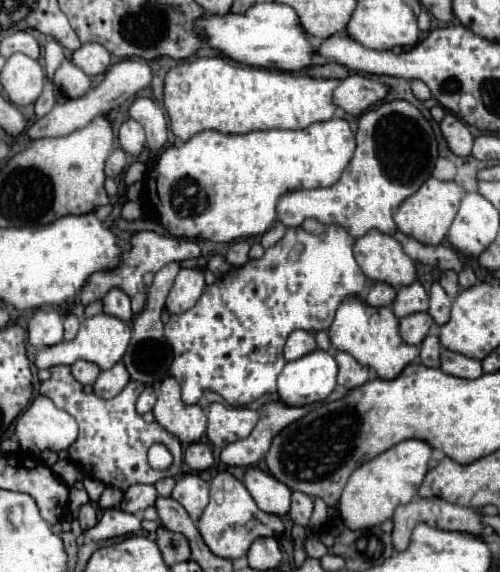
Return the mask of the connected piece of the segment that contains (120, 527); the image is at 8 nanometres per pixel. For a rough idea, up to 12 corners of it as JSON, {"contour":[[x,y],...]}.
{"contour":[[106,509],[102,519],[84,533],[92,541],[106,541],[142,531],[138,515]]}

